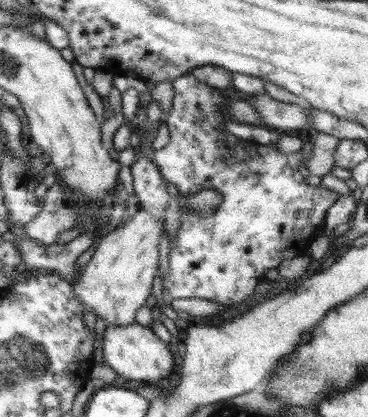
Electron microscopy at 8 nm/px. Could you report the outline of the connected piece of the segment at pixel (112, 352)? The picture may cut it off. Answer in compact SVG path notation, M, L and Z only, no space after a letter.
M136 321L127 326L108 326L102 339L104 364L117 371L120 377L128 377L132 381L140 381L140 385L152 385L173 373L174 365L172 352L168 344L162 342L151 328L138 324Z

